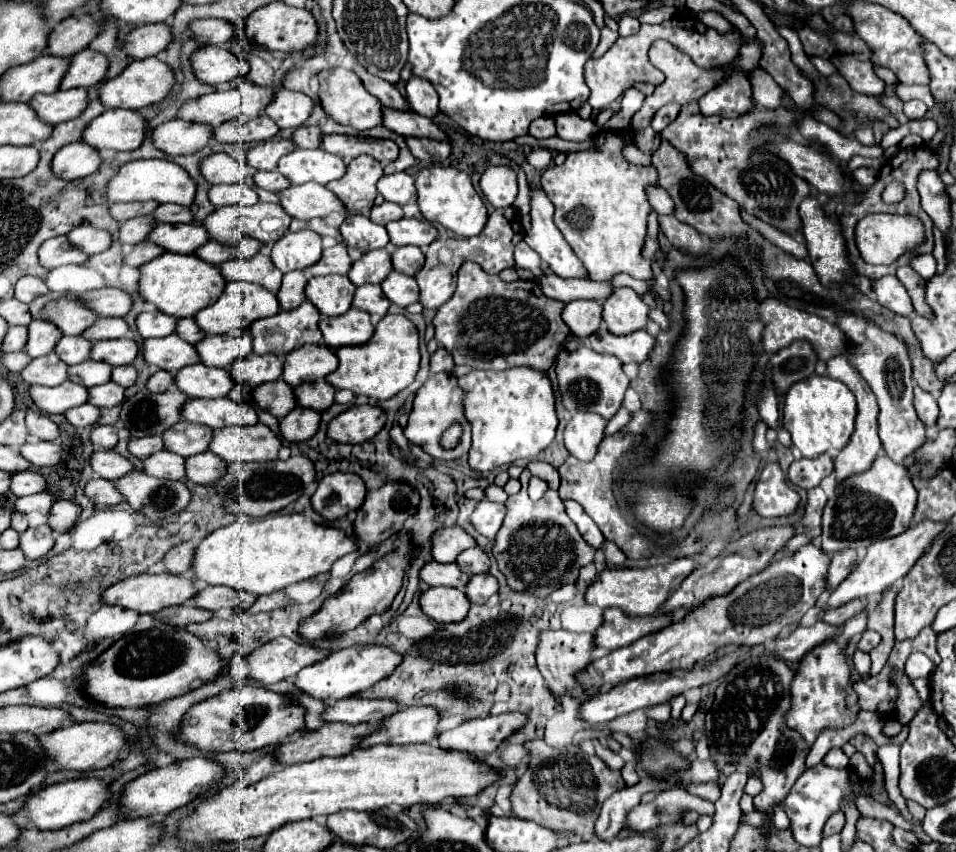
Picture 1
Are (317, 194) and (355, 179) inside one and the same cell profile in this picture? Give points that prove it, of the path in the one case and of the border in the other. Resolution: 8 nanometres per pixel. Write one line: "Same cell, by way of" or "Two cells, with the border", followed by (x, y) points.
Two cells, with the border (326, 185), (326, 188), (328, 188), (330, 192), (333, 192), (340, 199), (340, 202), (342, 202), (343, 207), (346, 209), (347, 215)

